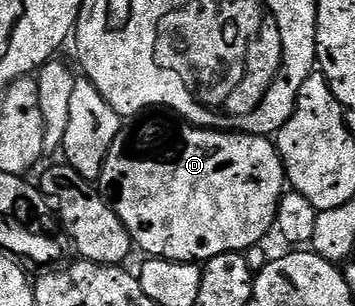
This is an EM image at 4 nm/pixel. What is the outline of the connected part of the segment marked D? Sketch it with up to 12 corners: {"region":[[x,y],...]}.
{"region":[[137,123],[99,191],[149,257],[273,231],[272,138]]}

